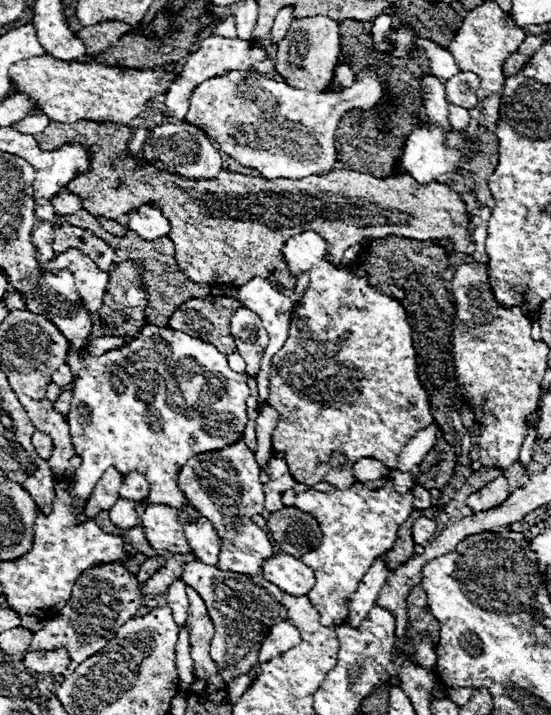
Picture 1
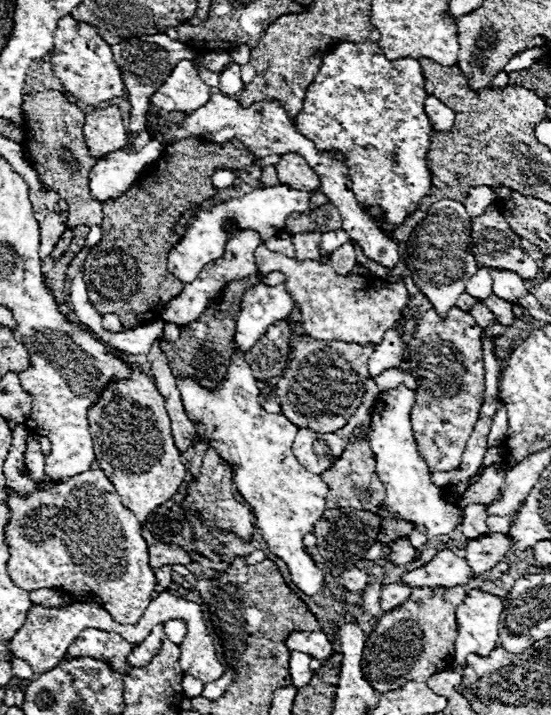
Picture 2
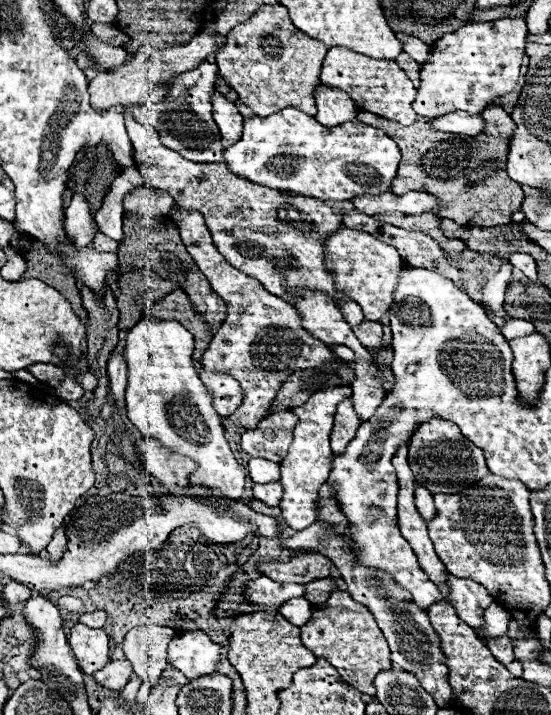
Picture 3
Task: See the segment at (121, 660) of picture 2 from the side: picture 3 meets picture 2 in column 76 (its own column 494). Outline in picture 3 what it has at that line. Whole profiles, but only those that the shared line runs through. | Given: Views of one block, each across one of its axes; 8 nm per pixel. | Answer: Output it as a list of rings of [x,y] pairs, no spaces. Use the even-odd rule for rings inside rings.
[[[498,636],[498,638],[492,638],[492,640],[486,640],[488,648],[492,650],[492,654],[496,658],[500,658],[500,662],[504,666],[508,666],[512,660],[514,660],[514,652],[512,652],[512,642],[508,636]]]

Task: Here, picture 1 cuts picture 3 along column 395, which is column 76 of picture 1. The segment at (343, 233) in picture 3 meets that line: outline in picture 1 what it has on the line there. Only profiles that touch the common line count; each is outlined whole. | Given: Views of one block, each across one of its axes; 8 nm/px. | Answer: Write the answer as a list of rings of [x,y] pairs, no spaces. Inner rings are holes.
[[[68,248],[60,254],[54,254],[46,264],[40,264],[42,272],[70,270],[76,280],[76,290],[82,300],[82,306],[88,312],[98,312],[102,308],[102,296],[108,284],[108,272],[102,272],[96,262],[92,262],[82,250]]]

